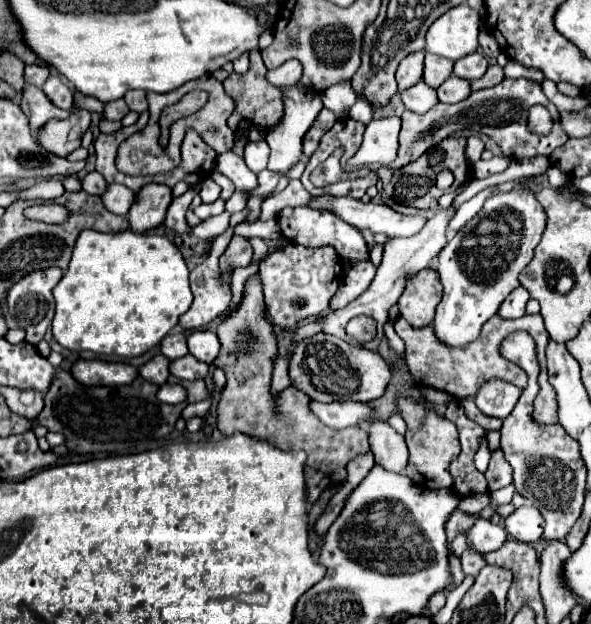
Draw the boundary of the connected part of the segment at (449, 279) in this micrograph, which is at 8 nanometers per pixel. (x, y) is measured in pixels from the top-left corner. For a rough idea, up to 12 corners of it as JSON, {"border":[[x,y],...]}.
{"border":[[488,198],[438,254],[432,326],[466,346],[520,284],[546,212]]}

